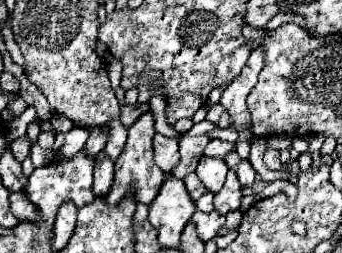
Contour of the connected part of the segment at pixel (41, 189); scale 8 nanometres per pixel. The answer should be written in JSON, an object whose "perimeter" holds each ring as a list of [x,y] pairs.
{"perimeter":[[[82,150],[78,154],[74,154],[72,158],[64,158],[64,156],[56,156],[48,166],[42,166],[42,168],[36,168],[32,172],[32,176],[28,178],[28,186],[26,186],[26,196],[30,202],[34,202],[40,210],[40,224],[42,228],[46,226],[52,226],[54,222],[54,216],[56,216],[56,210],[62,202],[66,200],[72,200],[78,208],[82,208],[84,204],[92,202],[94,200],[94,194],[92,194],[92,166],[94,166],[94,160],[88,158]]]}

